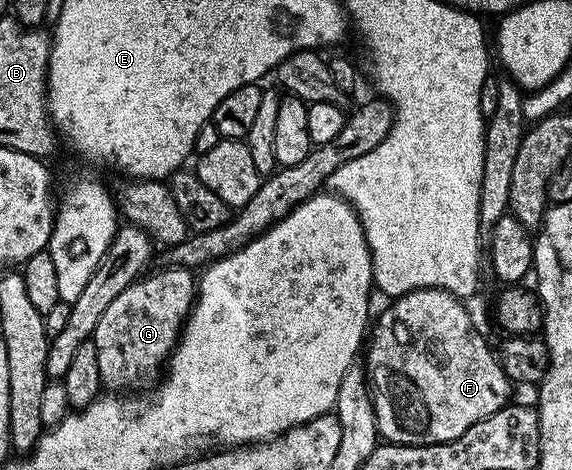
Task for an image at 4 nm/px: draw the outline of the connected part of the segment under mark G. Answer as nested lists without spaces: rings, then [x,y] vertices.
[[[165,266],[162,272],[148,276],[127,286],[127,290],[123,290],[107,310],[103,310],[103,318],[99,318],[99,326],[95,326],[93,331],[91,339],[99,354],[99,374],[106,389],[148,389],[145,387],[162,375],[173,349],[178,345],[183,321],[193,307],[195,276],[190,269]]]

